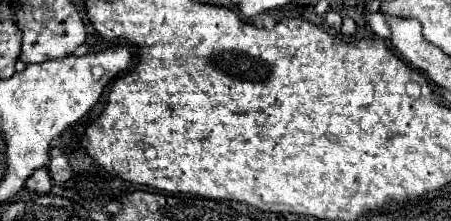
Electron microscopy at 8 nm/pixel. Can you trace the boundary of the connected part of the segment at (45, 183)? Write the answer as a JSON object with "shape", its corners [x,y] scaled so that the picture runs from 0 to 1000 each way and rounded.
{"shape":[[[82,760],[82,778],[69,787],[69,805],[55,824],[55,842],[64,860],[78,860],[78,869],[109,869],[113,842],[118,842],[109,769],[104,760]]]}

